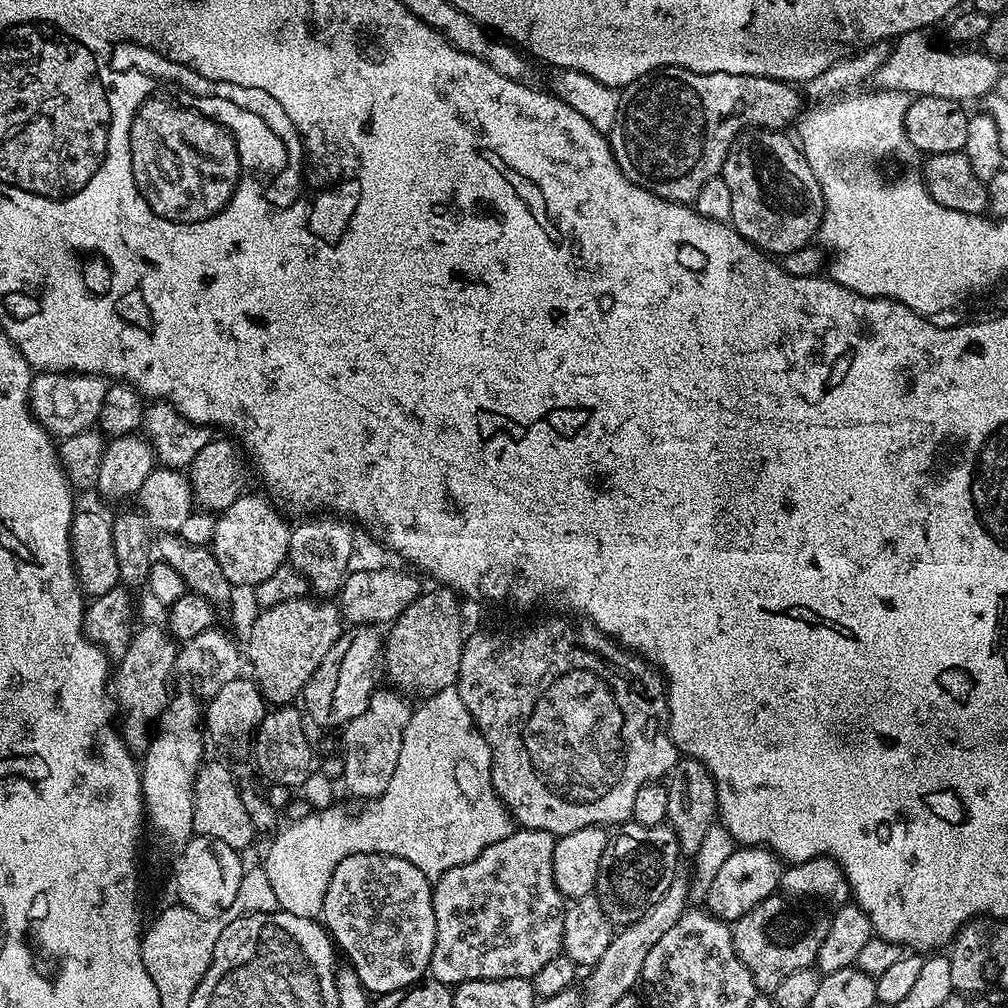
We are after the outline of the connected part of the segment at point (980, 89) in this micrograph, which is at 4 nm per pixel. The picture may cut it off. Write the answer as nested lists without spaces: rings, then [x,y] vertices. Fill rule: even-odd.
[[[927,31],[907,32],[891,45],[892,53],[877,63],[875,87],[886,92],[902,92],[909,97],[933,96],[961,102],[979,101],[997,87],[1000,68],[995,59],[976,46],[939,48]]]

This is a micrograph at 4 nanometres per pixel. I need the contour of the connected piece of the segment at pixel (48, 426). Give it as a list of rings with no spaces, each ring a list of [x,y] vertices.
[[[36,372],[28,387],[28,409],[49,436],[73,436],[89,431],[99,421],[109,387],[109,381],[105,377],[90,376],[86,372]]]

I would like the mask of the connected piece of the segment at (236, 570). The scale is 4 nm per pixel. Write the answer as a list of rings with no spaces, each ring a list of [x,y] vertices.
[[[242,495],[216,516],[210,551],[218,566],[222,566],[222,574],[226,574],[226,578],[237,589],[255,589],[288,559],[288,543],[292,537],[290,524],[283,520],[285,517],[267,495],[259,495]]]

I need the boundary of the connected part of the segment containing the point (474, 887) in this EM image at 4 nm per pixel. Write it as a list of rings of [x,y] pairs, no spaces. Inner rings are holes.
[[[520,828],[513,830],[509,836],[502,838],[502,842],[494,842],[478,854],[470,862],[462,866],[454,866],[446,870],[441,876],[435,877],[434,887],[432,889],[432,905],[434,906],[434,922],[436,923],[436,937],[434,938],[434,950],[428,963],[431,979],[447,986],[455,986],[462,982],[471,980],[505,980],[506,978],[522,978],[527,980],[538,974],[546,962],[550,962],[556,956],[561,955],[564,947],[564,914],[566,911],[566,901],[558,889],[554,886],[554,846],[556,837],[542,830],[530,830],[529,828]]]

